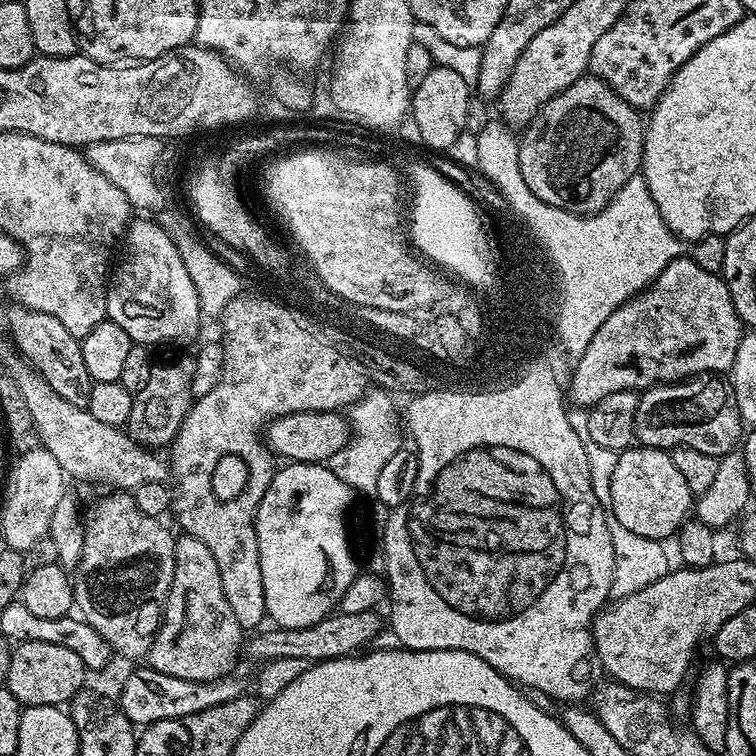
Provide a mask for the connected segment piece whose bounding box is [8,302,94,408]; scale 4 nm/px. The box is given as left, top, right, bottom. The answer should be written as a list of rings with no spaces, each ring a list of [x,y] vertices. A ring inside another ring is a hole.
[[[9,304],[8,328],[12,331],[11,343],[17,353],[32,365],[40,377],[50,382],[50,390],[62,394],[62,398],[73,406],[87,408],[94,381],[86,370],[86,361],[82,359],[81,337],[70,334],[70,330],[66,330],[66,326],[62,326],[62,322],[51,314],[30,310],[24,304]]]

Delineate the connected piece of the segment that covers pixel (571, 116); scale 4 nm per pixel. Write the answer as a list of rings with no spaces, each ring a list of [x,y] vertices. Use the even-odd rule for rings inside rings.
[[[591,74],[581,76],[580,79],[575,80],[569,88],[562,90],[554,98],[547,100],[547,102],[540,107],[535,118],[523,129],[522,135],[524,135],[524,137],[521,135],[518,140],[520,145],[520,149],[518,150],[518,166],[521,167],[523,178],[525,178],[527,185],[530,186],[534,194],[550,206],[581,214],[593,214],[602,211],[614,196],[622,190],[626,182],[630,181],[630,179],[634,178],[641,171],[644,163],[644,129],[646,124],[642,116],[640,120],[640,116],[641,113],[638,109],[627,104],[606,81],[599,80],[598,77]]]

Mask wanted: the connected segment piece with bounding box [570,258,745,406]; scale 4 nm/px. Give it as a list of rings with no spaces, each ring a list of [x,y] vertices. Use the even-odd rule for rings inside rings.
[[[693,258],[672,260],[648,288],[614,310],[598,328],[575,363],[577,366],[572,374],[571,399],[573,396],[580,406],[591,406],[606,398],[606,394],[636,392],[693,376],[727,373],[738,354],[738,346],[744,334],[745,329],[740,323],[739,314],[734,310],[734,302],[723,275],[702,270]]]

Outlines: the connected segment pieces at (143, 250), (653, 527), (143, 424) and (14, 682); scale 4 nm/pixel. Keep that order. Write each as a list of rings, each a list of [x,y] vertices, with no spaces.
[[[133,219],[128,225],[126,233],[126,245],[128,253],[124,261],[117,263],[114,275],[110,280],[108,290],[108,315],[107,319],[114,321],[130,338],[138,344],[153,346],[152,344],[164,344],[167,340],[188,340],[200,328],[202,313],[200,310],[200,299],[198,290],[194,290],[194,282],[190,282],[190,274],[186,274],[186,265],[170,242],[170,234],[162,230],[162,226],[155,219],[139,220]]]
[[[633,446],[619,453],[610,478],[610,498],[610,512],[615,523],[626,526],[626,530],[642,538],[661,542],[679,533],[680,525],[689,519],[694,508],[694,493],[678,466],[674,466],[671,455],[662,448]]]
[[[193,355],[184,356],[174,364],[153,363],[146,386],[142,386],[142,390],[135,392],[132,398],[126,423],[130,439],[143,444],[149,450],[167,449],[171,445],[176,429],[180,427],[194,403],[192,378],[196,375],[196,362],[197,357]]]
[[[22,640],[11,649],[6,687],[22,706],[67,705],[81,695],[85,684],[86,669],[82,658],[78,658],[74,650],[66,650],[66,646],[54,646],[54,642]]]

